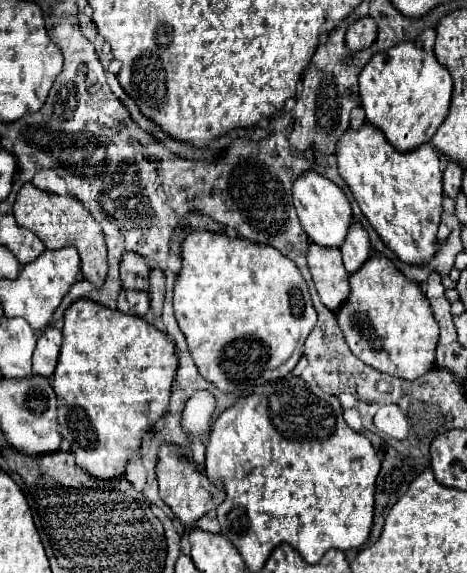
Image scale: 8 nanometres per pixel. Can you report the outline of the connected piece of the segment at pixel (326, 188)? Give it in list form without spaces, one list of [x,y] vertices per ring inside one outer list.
[[[307,170],[305,174],[301,174],[301,178],[293,182],[293,204],[297,210],[299,222],[307,232],[307,236],[311,238],[311,242],[321,246],[337,246],[337,248],[341,246],[341,242],[345,240],[347,228],[353,220],[353,214],[345,192],[337,184],[333,184],[331,180],[327,180],[317,172]]]

